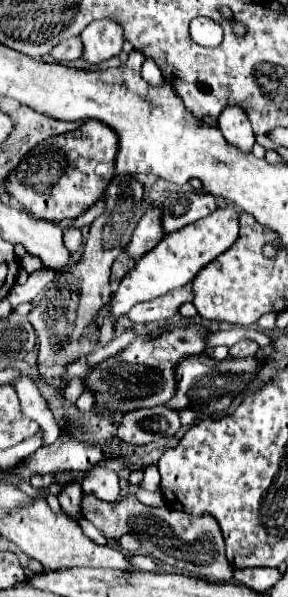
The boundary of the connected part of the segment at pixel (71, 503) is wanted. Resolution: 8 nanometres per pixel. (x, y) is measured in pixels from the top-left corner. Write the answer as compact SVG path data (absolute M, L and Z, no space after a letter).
M73 483L69 485L69 489L63 489L61 495L59 495L59 503L61 503L61 509L75 521L83 519L83 513L81 513L81 501L83 501L83 489L79 483Z

